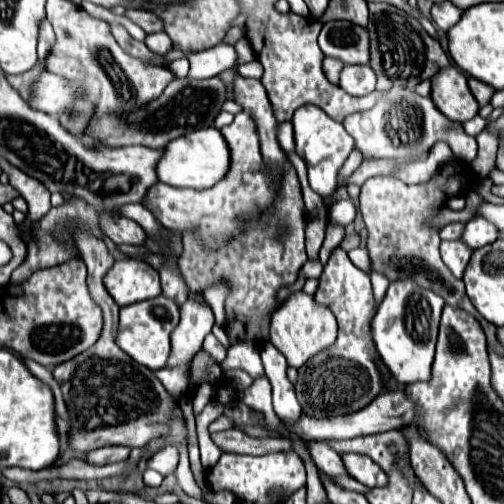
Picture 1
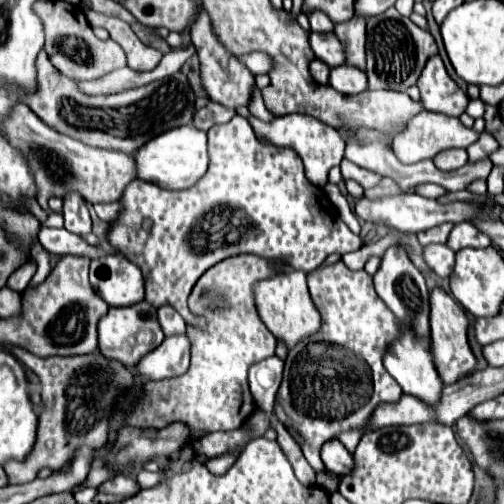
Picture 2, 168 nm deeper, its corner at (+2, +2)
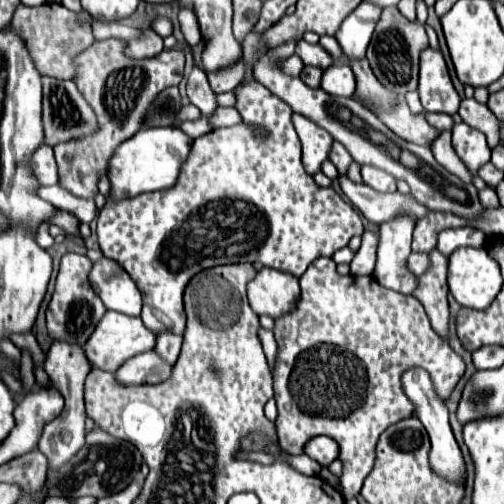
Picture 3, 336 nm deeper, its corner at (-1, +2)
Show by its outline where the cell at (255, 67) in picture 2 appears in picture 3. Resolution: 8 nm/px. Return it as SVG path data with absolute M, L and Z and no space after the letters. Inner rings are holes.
M291 55L289 59L283 59L275 65L279 65L287 75L297 75L297 77L299 77L299 71L303 69L303 61L299 59L299 55Z

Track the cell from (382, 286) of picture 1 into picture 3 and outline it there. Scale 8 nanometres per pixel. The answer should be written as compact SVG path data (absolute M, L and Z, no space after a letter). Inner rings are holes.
M365 231L363 233L363 243L359 247L359 251L355 253L355 259L351 261L351 273L353 275L371 275L373 267L375 267L375 251L377 251L377 243L379 235Z

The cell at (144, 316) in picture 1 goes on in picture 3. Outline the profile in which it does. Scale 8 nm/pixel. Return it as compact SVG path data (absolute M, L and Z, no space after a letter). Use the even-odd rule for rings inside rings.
M107 311L103 319L97 323L89 341L85 343L85 355L93 367L99 367L103 371L117 371L117 367L121 367L127 359L153 349L155 341L157 335L145 327L141 317L129 317L123 313Z

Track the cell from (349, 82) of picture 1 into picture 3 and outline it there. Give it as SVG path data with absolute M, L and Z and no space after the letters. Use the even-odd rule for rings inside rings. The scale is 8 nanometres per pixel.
M331 65L323 71L321 89L337 95L337 97L351 97L355 93L355 75L349 65Z

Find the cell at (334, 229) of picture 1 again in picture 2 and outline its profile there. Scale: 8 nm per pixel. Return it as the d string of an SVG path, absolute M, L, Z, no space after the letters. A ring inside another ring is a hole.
M302 271L278 273L254 283L252 291L254 291L254 303L256 303L256 311L260 319L272 331L272 335L276 335L288 345L288 349L294 347L300 339L312 335L320 327L320 315L308 295L306 273Z

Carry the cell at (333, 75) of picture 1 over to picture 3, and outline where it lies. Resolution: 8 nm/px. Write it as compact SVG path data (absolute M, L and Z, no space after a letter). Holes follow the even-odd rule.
M303 67L303 71L301 71L301 79L303 79L303 83L305 85L309 85L309 87L313 87L313 89L317 89L317 87L321 87L321 75L323 75L323 69L319 69L319 67Z

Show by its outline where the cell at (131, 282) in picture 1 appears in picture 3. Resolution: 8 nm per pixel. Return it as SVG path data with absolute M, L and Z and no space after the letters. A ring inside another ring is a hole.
M101 257L95 261L89 273L89 283L107 309L135 317L141 313L141 293L135 281L113 259Z

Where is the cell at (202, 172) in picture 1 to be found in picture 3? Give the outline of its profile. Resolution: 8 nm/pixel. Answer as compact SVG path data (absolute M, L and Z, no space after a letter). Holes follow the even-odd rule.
M151 127L137 131L131 139L121 143L115 155L109 161L109 181L111 181L111 197L135 197L147 191L171 189L179 181L179 171L191 153L193 137L189 137L181 127Z

